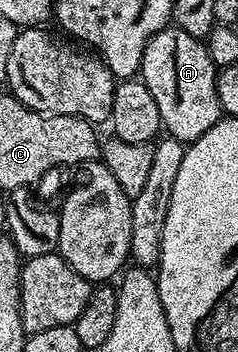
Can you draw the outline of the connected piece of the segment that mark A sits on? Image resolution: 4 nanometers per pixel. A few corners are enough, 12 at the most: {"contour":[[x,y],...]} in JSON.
{"contour":[[167,26],[139,76],[161,127],[192,142],[222,119],[204,43]]}

